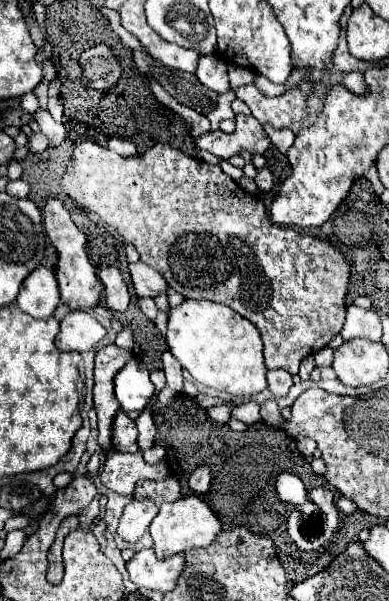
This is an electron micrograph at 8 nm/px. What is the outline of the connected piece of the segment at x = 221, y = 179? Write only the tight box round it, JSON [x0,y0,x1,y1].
[62,139,350,375]

